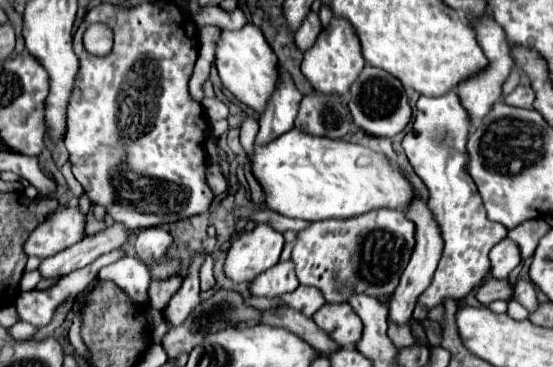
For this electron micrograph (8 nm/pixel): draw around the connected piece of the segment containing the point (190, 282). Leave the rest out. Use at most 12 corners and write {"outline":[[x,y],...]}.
{"outline":[[193,253],[179,293],[163,311],[173,327],[201,303],[199,269]]}

